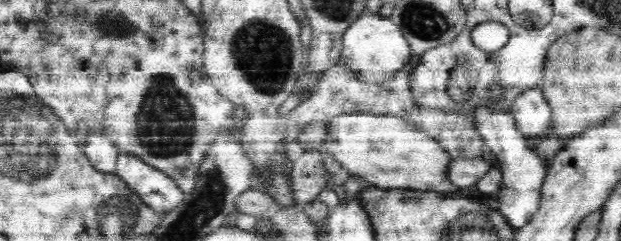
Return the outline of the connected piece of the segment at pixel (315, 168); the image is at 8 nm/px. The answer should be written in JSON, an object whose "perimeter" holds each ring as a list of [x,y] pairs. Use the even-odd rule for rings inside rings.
{"perimeter":[[[315,149],[304,150],[302,156],[294,161],[289,174],[292,177],[293,200],[300,207],[316,200],[316,196],[326,189],[329,179],[322,153]]]}

